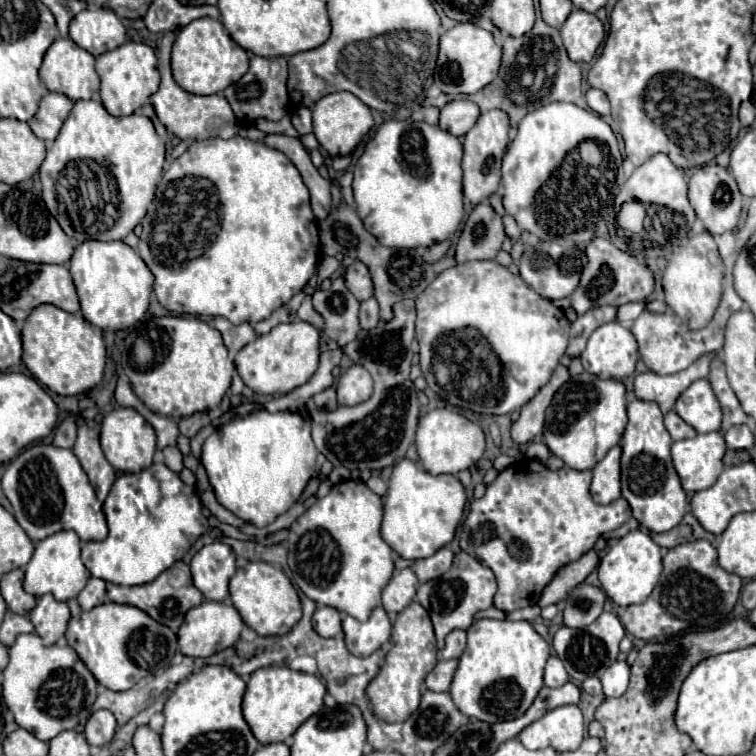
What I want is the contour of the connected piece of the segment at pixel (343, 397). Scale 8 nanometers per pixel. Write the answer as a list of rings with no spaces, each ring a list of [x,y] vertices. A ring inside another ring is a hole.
[[[353,365],[337,379],[339,405],[357,405],[373,393],[373,379],[363,365]]]

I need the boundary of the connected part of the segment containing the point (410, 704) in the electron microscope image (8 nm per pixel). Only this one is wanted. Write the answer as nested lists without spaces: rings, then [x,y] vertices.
[[[413,601],[403,609],[393,623],[393,645],[385,657],[385,665],[379,669],[379,675],[367,685],[367,697],[373,705],[373,713],[385,723],[403,723],[419,707],[421,683],[425,675],[437,663],[435,633],[429,619],[429,613]]]

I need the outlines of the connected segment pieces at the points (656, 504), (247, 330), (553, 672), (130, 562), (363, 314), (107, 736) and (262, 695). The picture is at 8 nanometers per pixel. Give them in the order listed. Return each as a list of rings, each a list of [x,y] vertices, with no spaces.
[[[633,399],[627,405],[627,415],[629,425],[621,441],[621,491],[639,525],[647,527],[651,533],[663,533],[679,525],[687,513],[687,495],[673,469],[669,453],[673,439],[663,425],[659,405],[653,401]]]
[[[215,317],[213,319],[213,327],[223,335],[223,343],[229,351],[229,357],[233,359],[237,355],[237,351],[251,343],[257,335],[253,331],[253,327],[249,323],[243,323],[243,325],[231,325],[231,321],[227,321],[225,317]]]
[[[549,657],[543,679],[545,679],[545,687],[561,687],[569,681],[569,675],[567,675],[563,663],[559,661],[559,657]]]
[[[153,463],[141,473],[117,477],[103,503],[109,537],[101,543],[83,543],[81,561],[93,577],[117,585],[141,585],[153,581],[189,551],[209,529],[195,487],[185,485],[163,463]]]
[[[371,297],[371,299],[367,299],[367,301],[361,303],[359,323],[361,323],[361,329],[365,329],[365,331],[373,329],[379,323],[379,305],[377,305],[375,297]]]
[[[107,709],[95,711],[85,725],[85,739],[89,745],[107,745],[115,735],[115,717]]]
[[[285,665],[263,667],[257,669],[247,683],[243,697],[243,717],[247,717],[247,723],[261,745],[277,743],[291,737],[305,719],[315,715],[323,707],[323,697],[325,685],[317,675],[293,671]]]

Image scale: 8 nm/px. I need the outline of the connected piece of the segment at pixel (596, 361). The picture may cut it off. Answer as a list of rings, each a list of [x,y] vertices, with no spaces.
[[[617,321],[605,323],[599,329],[593,331],[593,335],[587,341],[587,349],[581,353],[581,363],[585,367],[585,371],[603,377],[603,379],[625,379],[635,371],[639,353],[637,353],[637,341],[633,337],[633,333],[623,327]]]

